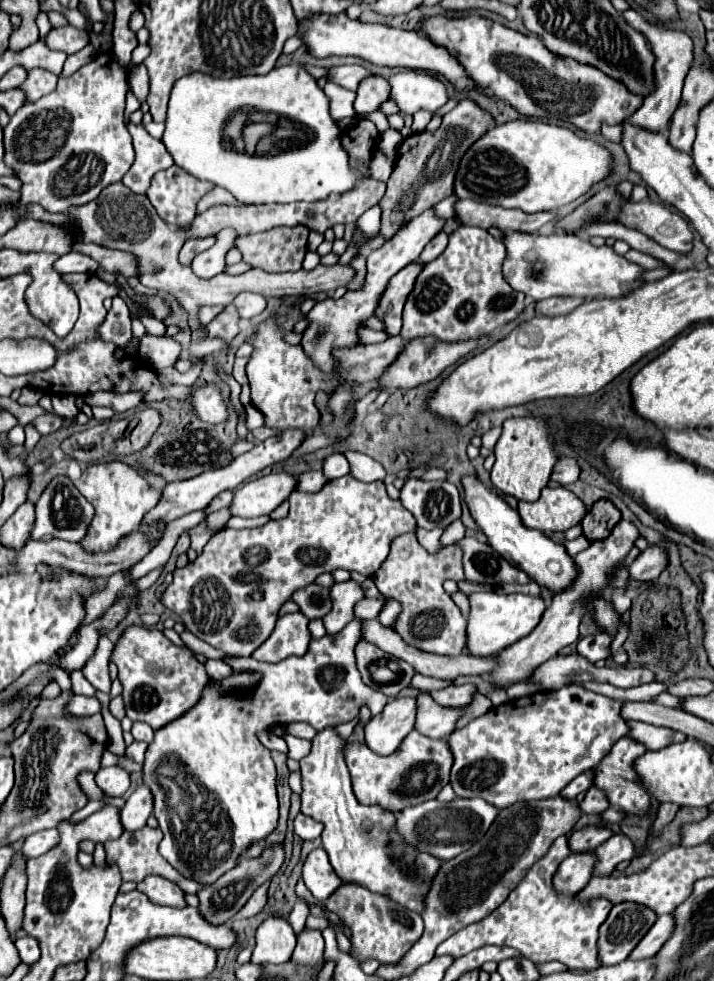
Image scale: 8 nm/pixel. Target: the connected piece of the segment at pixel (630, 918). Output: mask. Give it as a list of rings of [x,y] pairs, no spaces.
[[[637,903],[613,905],[607,919],[599,927],[599,961],[601,965],[617,965],[627,959],[637,941],[649,931],[655,913]]]

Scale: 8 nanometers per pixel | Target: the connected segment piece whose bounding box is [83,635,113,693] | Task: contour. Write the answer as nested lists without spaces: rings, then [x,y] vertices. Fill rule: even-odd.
[[[101,635],[97,649],[95,649],[95,655],[87,659],[85,669],[83,669],[85,679],[89,679],[89,683],[95,689],[101,689],[105,693],[109,693],[109,689],[111,689],[111,679],[109,679],[109,669],[107,669],[111,649],[113,649],[113,643]]]

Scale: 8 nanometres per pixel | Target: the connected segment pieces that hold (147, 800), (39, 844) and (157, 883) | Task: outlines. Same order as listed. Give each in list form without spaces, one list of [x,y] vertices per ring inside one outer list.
[[[141,785],[125,803],[121,809],[121,825],[125,831],[137,831],[143,829],[147,823],[147,817],[153,811],[153,797],[145,785]]]
[[[57,829],[39,831],[39,833],[33,833],[33,835],[25,837],[25,841],[21,845],[21,855],[25,859],[39,857],[39,855],[47,853],[53,845],[57,845]]]
[[[151,875],[145,881],[137,883],[137,891],[145,893],[151,903],[155,905],[169,905],[169,907],[187,907],[185,893],[171,881]]]

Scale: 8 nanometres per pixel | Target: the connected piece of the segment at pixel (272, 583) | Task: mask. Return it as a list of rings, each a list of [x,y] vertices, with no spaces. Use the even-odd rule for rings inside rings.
[[[351,475],[329,481],[319,493],[293,493],[291,509],[285,519],[269,521],[255,529],[223,529],[205,545],[203,553],[183,569],[173,571],[173,581],[161,595],[161,603],[175,611],[185,627],[209,645],[229,653],[249,657],[273,631],[279,607],[289,601],[291,593],[315,581],[317,575],[333,569],[357,571],[371,577],[389,553],[391,539],[401,533],[415,533],[415,517],[387,495],[383,481],[363,483]]]

